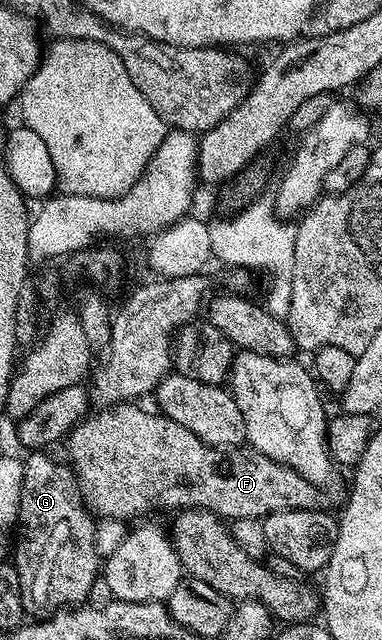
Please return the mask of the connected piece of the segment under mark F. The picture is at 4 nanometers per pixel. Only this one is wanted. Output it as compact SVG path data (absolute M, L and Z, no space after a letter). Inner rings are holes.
M123 400L118 404L111 404L103 408L103 411L101 411L96 418L91 416L79 422L79 424L66 435L65 443L67 442L68 454L66 457L69 459L70 465L74 469L75 480L79 484L79 495L83 498L83 505L91 511L92 515L98 516L99 518L128 520L127 518L135 518L138 514L147 514L150 510L167 509L171 510L170 512L178 512L183 509L198 508L201 510L211 510L224 520L234 520L236 518L264 519L268 518L273 512L313 510L320 505L320 487L314 486L309 480L305 480L305 476L301 476L293 468L289 468L285 464L281 464L277 460L273 460L269 456L265 456L261 452L257 452L250 448L231 448L226 450L217 446L210 446L201 441L197 436L193 436L193 432L189 432L189 428L177 424L177 420L167 418L161 412L155 414L146 414L146 412L139 407L139 404L131 400Z

